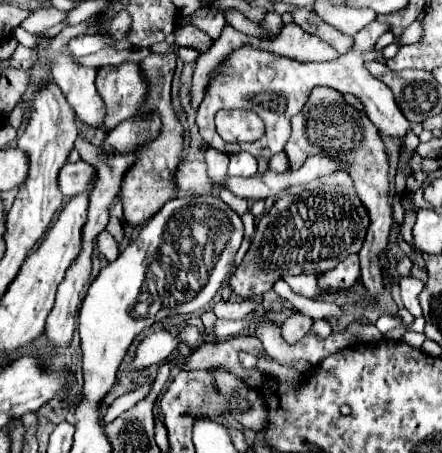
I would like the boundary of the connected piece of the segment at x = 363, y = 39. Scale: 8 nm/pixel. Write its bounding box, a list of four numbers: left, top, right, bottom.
[196,21,410,159]

